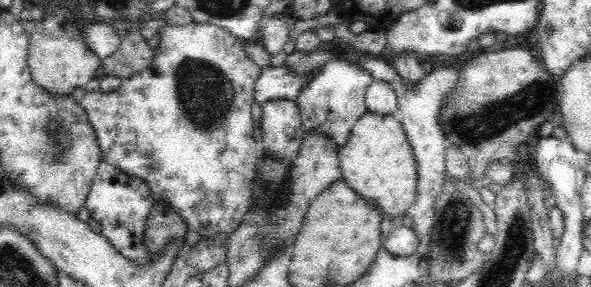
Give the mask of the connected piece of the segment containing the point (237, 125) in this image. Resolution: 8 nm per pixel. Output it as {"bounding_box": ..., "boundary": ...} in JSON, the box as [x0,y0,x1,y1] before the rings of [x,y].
{"bounding_box":[80,17,262,239],"boundary":[[[160,17],[158,19],[158,49],[154,51],[152,63],[138,75],[132,75],[130,79],[124,79],[120,83],[120,87],[112,93],[104,93],[104,91],[92,91],[86,93],[80,101],[80,105],[84,107],[88,121],[92,123],[94,131],[96,131],[96,139],[100,143],[100,151],[102,151],[102,163],[110,163],[114,167],[118,167],[122,173],[132,175],[142,179],[154,197],[154,205],[156,203],[164,203],[174,207],[180,217],[184,217],[188,231],[198,233],[202,239],[206,237],[216,237],[216,235],[232,235],[240,223],[244,221],[244,215],[250,211],[250,185],[252,179],[256,177],[256,167],[258,167],[258,155],[256,155],[256,143],[254,143],[254,123],[252,123],[252,103],[256,101],[254,93],[256,93],[256,81],[262,75],[262,67],[256,65],[244,51],[244,41],[240,41],[238,37],[234,37],[230,31],[212,25],[212,23],[188,23],[188,25],[174,25],[168,19]]]}

